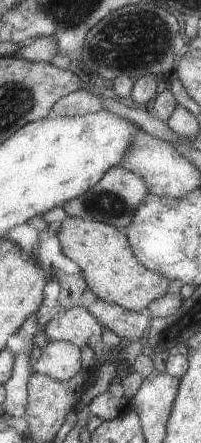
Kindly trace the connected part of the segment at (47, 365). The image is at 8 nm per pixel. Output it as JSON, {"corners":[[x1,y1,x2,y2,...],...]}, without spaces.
{"corners":[[48,341,41,354,33,362,33,370,46,377,66,381,72,378,80,366,80,350,65,341]]}

